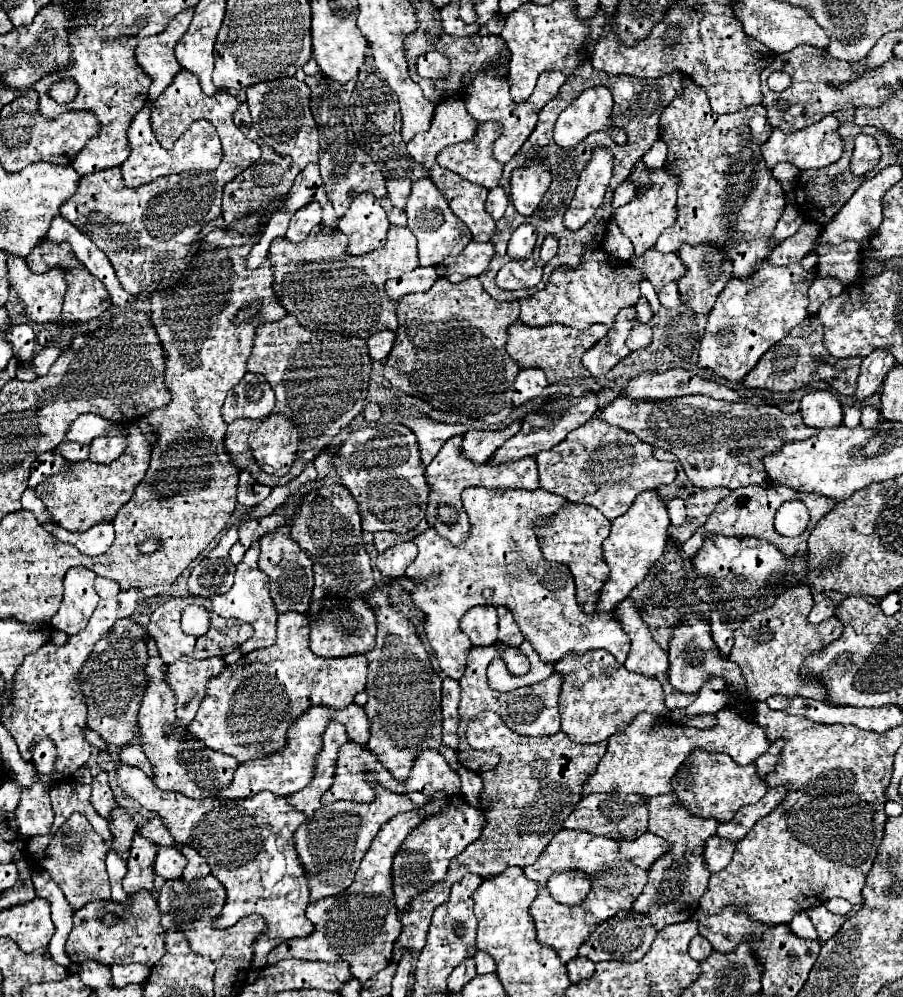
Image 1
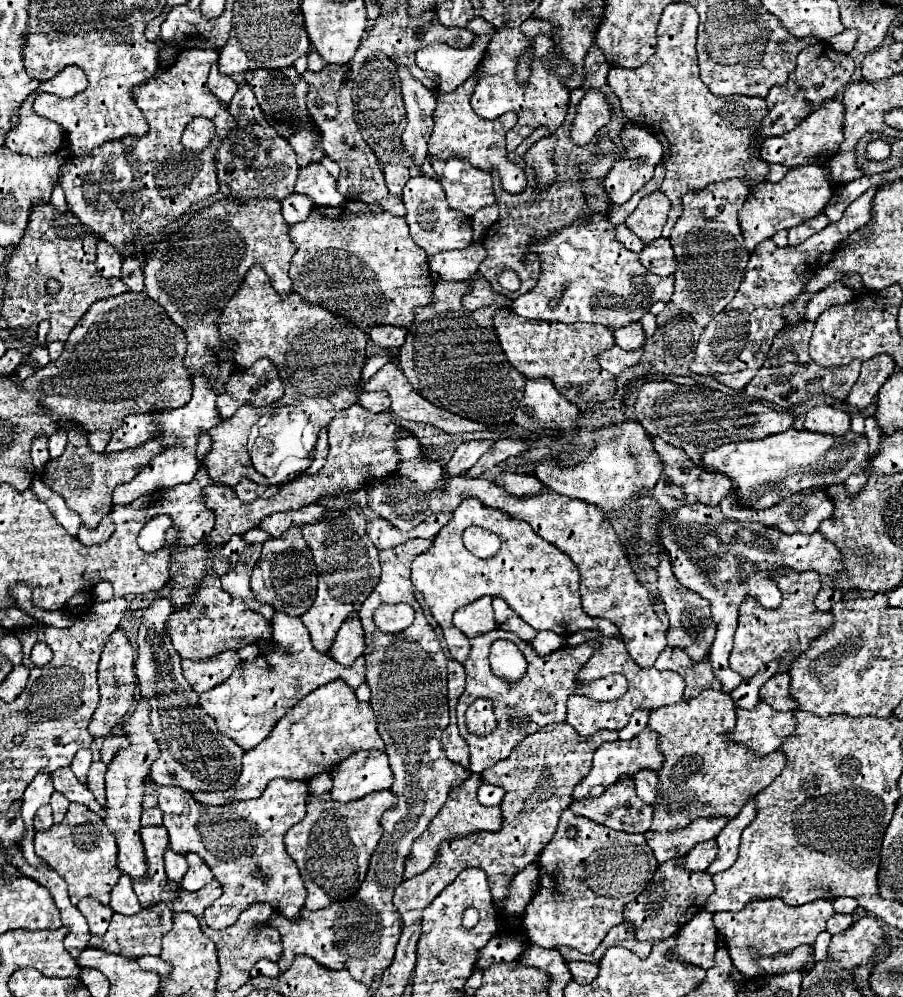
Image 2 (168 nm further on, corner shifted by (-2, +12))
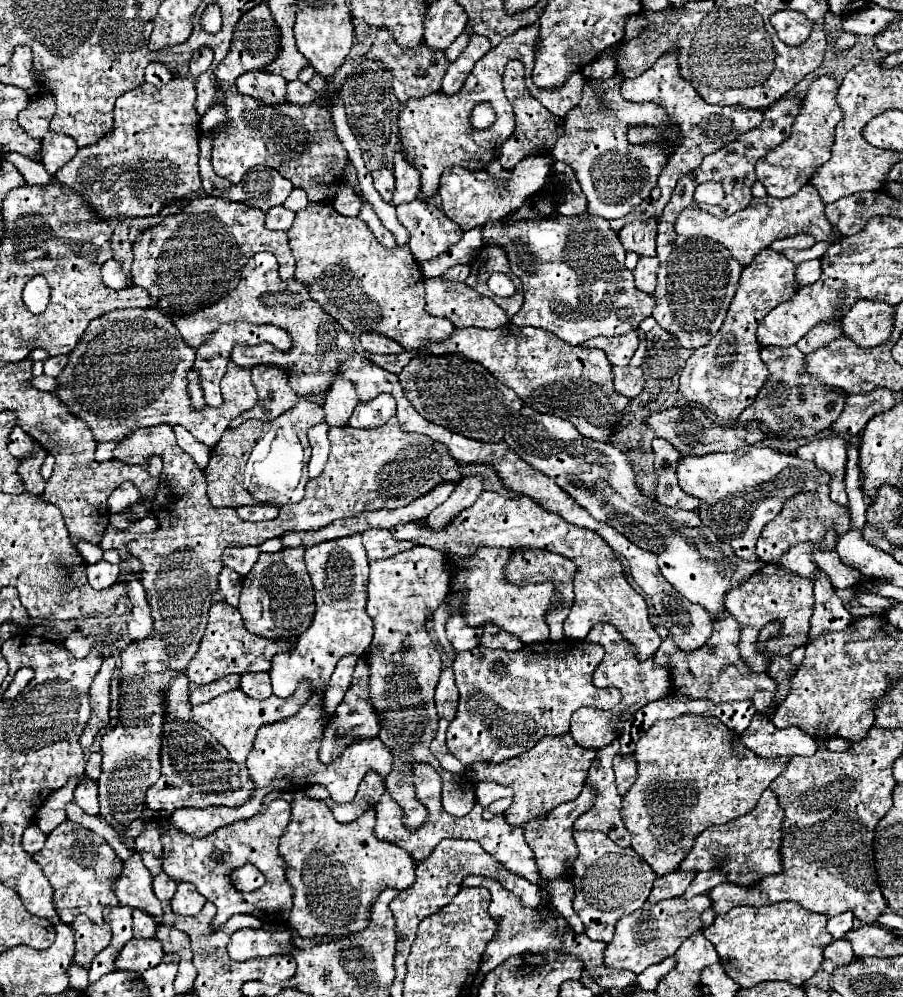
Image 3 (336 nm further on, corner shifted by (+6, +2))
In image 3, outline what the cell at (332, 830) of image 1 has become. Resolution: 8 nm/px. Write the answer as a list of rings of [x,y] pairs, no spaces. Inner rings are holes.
[[[303,790],[295,792],[293,818],[279,842],[279,854],[287,862],[287,880],[293,888],[289,926],[301,938],[341,938],[367,928],[371,906],[385,888],[405,890],[415,878],[411,854],[375,838],[375,810],[367,810],[351,824],[335,822],[325,802],[311,800]]]

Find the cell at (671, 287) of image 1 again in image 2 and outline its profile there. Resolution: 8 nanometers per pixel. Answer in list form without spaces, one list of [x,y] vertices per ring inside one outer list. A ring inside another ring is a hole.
[[[591,216],[587,220],[577,220],[577,224],[571,224],[563,228],[559,234],[547,236],[543,242],[531,242],[531,252],[537,252],[541,258],[541,276],[533,290],[513,300],[511,308],[515,314],[529,318],[529,320],[547,320],[547,322],[595,322],[603,324],[611,330],[627,326],[631,322],[637,322],[647,308],[657,302],[669,302],[673,296],[673,276],[653,276],[641,262],[639,256],[631,250],[627,250],[621,242],[615,240],[613,224],[603,216]]]

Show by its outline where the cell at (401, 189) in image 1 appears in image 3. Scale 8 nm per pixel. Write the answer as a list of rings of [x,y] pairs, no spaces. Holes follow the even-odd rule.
[[[379,168],[379,170],[373,170],[371,176],[373,176],[373,182],[375,182],[375,190],[381,194],[381,198],[385,202],[389,202],[391,196],[393,196],[393,190],[395,190],[393,172],[387,170],[387,168]]]

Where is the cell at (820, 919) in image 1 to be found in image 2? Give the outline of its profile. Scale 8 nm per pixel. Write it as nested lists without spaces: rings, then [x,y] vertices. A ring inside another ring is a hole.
[[[835,912],[829,920],[827,920],[827,932],[833,936],[837,932],[843,932],[845,928],[851,926],[851,922],[855,920],[855,914],[839,914]]]

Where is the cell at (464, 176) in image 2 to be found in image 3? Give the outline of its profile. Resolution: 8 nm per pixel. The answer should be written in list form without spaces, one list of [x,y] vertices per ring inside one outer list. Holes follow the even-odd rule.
[[[527,156],[523,158],[513,172],[513,184],[509,180],[499,180],[489,176],[486,170],[468,170],[460,166],[447,168],[441,175],[439,194],[443,198],[443,212],[447,218],[451,218],[463,232],[483,226],[489,220],[501,220],[509,216],[511,212],[519,210],[519,206],[539,192],[549,176],[549,170],[553,166],[551,156]]]

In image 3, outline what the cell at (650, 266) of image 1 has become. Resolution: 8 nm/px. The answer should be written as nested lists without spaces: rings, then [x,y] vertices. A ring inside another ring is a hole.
[[[641,258],[637,268],[635,268],[635,286],[641,292],[651,294],[655,290],[655,274],[659,268],[659,260],[657,258]]]

